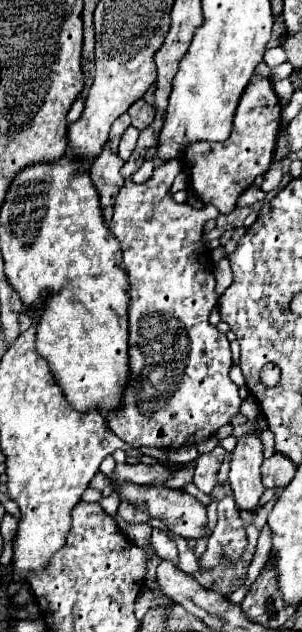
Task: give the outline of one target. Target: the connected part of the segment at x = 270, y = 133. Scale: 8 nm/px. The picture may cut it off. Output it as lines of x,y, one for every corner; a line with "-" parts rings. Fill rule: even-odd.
255,74
251,84
245,88
239,104
237,104
237,110
235,110
235,116
233,116
233,132
229,136
229,140
225,142
197,142
197,144
191,144
189,148
185,148
185,156
181,158
183,162
183,168
189,172
189,190
205,204
213,204
221,214
229,214
233,208
235,208
235,202
237,198
253,184
253,180
259,176
259,174
265,174
273,162
273,152
275,152
275,146
277,146
277,136
279,136
279,128
281,128
281,104
279,104
279,98
273,90
273,84
269,78
261,76
261,74

